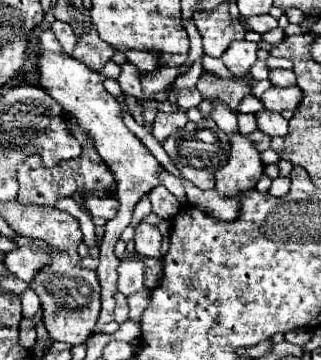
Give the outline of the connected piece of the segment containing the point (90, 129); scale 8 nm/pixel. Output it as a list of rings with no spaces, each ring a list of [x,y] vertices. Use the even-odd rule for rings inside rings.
[[[42,51],[36,67],[38,67],[38,75],[40,75],[38,85],[44,91],[48,91],[48,95],[52,95],[52,99],[56,99],[72,119],[76,119],[78,127],[84,129],[86,135],[90,135],[98,155],[110,167],[114,179],[118,183],[116,199],[120,203],[120,211],[104,227],[106,233],[104,233],[104,241],[100,245],[100,267],[96,271],[98,279],[100,279],[100,287],[102,287],[102,311],[100,311],[98,325],[94,329],[94,333],[100,333],[100,327],[104,323],[114,321],[114,291],[116,291],[116,281],[118,281],[116,267],[120,265],[120,261],[114,255],[114,245],[120,239],[120,233],[130,225],[134,205],[140,201],[140,197],[144,197],[150,189],[160,185],[160,181],[158,181],[160,163],[136,139],[136,135],[124,125],[120,103],[104,89],[104,85],[102,85],[104,75],[102,73],[90,71],[84,63],[80,63],[78,59],[74,59],[66,53],[54,53],[54,51]]]

